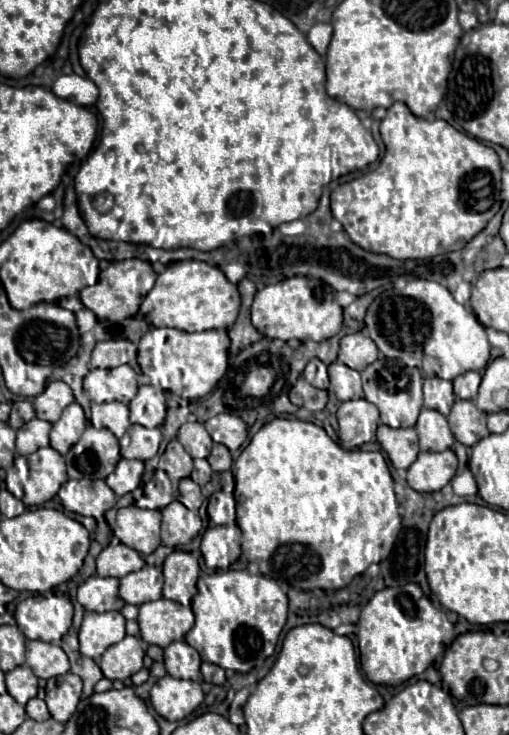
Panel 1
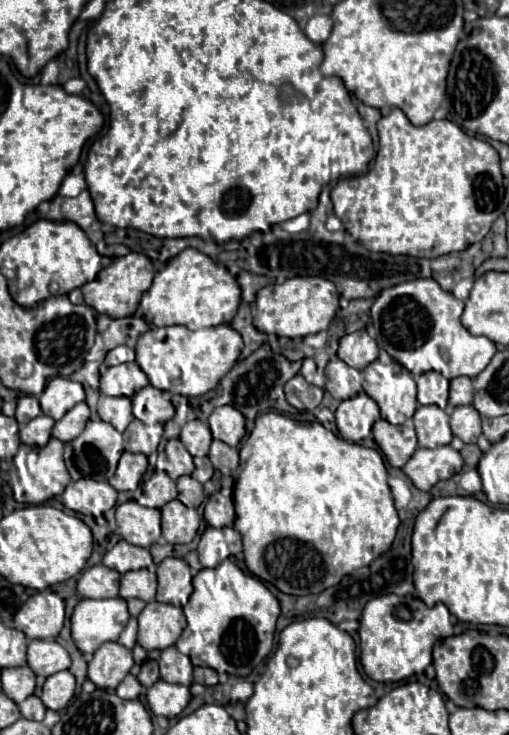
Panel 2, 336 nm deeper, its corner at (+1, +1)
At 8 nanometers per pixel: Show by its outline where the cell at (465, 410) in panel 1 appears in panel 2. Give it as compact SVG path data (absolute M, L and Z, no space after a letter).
M457 406L451 414L451 430L465 444L475 444L481 436L481 416L473 406Z

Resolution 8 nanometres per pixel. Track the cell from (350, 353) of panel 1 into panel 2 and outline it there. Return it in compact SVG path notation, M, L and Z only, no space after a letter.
M357 330L357 332L347 334L339 340L337 356L345 364L355 366L357 370L363 370L373 360L377 360L377 354L379 354L377 342L367 334L367 330Z

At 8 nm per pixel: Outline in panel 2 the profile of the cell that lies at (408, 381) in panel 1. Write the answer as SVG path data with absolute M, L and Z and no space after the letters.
M371 362L363 370L363 390L377 402L381 416L391 424L407 422L417 410L417 386L407 368L399 362Z

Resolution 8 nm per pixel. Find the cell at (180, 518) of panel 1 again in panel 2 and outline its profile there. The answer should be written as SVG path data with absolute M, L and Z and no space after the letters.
M171 500L161 508L163 538L169 544L189 544L200 526L201 518L195 508L183 506L179 500Z

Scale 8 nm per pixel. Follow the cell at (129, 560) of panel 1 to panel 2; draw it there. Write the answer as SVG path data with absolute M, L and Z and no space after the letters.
M119 540L105 556L103 556L103 564L125 574L129 570L141 570L153 564L153 558L149 554L147 548L141 546L133 546L125 540Z

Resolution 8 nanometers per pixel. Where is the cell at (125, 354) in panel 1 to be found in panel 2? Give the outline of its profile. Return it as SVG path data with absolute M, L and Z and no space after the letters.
M117 346L117 348L113 348L111 352L107 352L105 366L117 366L117 364L131 362L131 360L135 360L133 348L129 348L129 346Z

